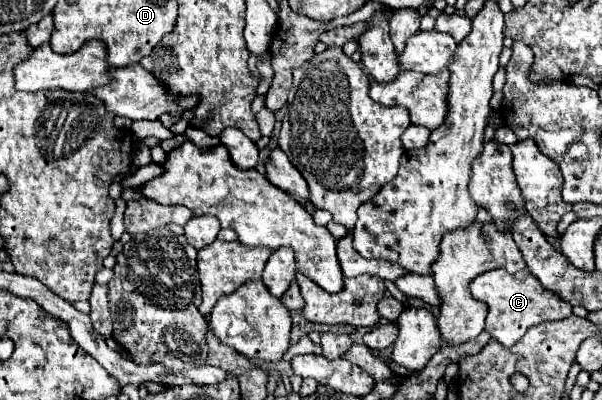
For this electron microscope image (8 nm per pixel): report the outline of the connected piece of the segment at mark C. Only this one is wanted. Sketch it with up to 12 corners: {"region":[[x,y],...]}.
{"region":[[527,269],[471,283],[489,305],[485,329],[505,347],[571,305]]}

